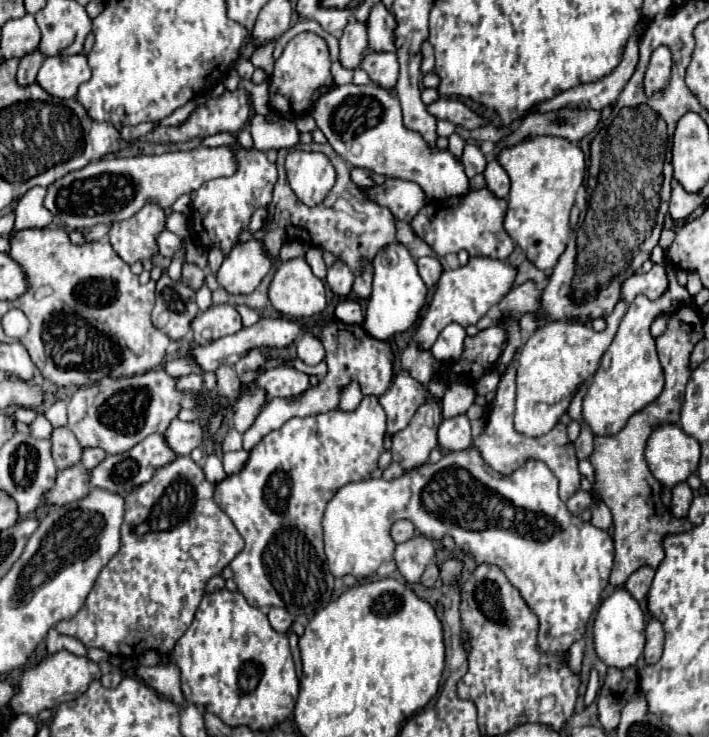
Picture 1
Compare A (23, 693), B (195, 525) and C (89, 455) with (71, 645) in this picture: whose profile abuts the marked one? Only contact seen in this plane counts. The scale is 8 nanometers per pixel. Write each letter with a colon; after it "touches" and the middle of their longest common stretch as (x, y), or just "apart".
A: touches (67, 651)
B: touches (72, 636)
C: apart

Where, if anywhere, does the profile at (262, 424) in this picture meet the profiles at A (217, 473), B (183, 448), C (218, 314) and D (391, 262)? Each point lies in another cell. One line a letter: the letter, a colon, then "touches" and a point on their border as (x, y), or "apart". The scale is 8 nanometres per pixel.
A: apart
B: apart
C: apart
D: touches (373, 336)

